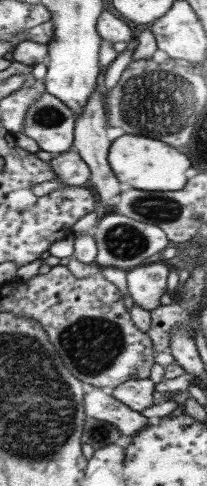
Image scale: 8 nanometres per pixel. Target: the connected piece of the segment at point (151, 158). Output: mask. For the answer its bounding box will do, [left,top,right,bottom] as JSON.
[107,134,190,191]

